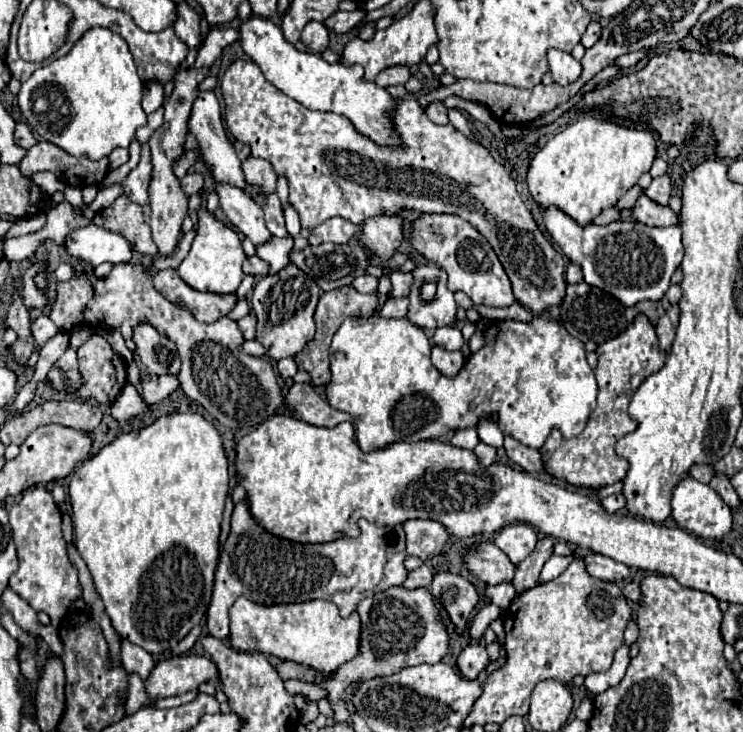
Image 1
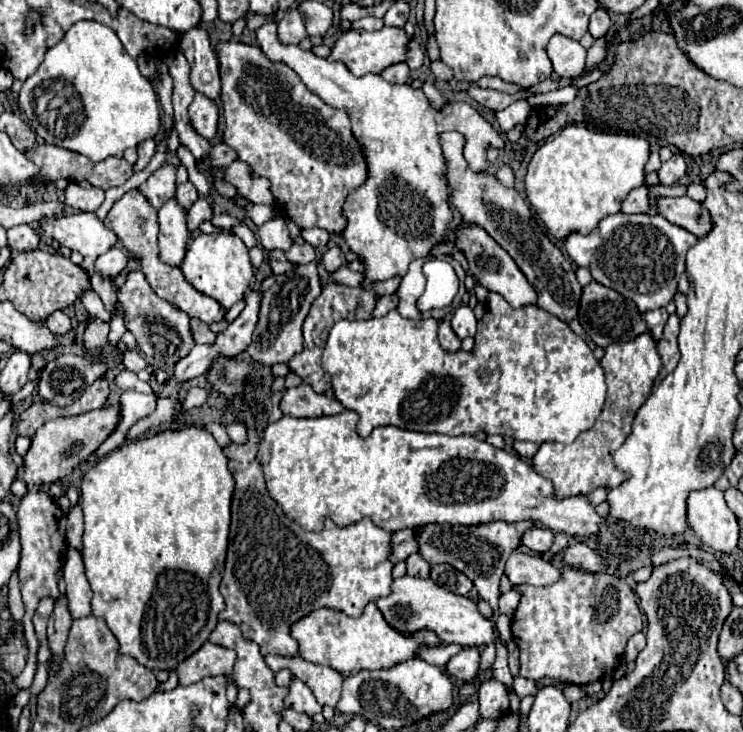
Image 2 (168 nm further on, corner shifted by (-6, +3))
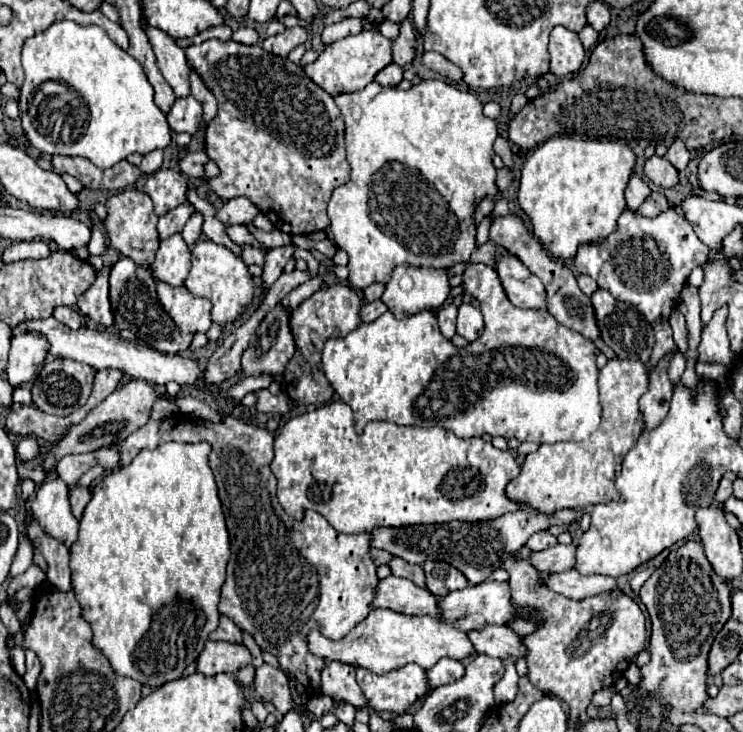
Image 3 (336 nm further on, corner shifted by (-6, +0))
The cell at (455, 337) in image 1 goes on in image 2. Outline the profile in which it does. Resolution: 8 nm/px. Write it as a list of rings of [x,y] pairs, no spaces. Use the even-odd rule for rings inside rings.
[[[460,306],[452,314],[452,328],[454,328],[458,338],[474,336],[476,334],[476,324],[478,324],[478,320],[476,320],[474,310],[470,306]]]

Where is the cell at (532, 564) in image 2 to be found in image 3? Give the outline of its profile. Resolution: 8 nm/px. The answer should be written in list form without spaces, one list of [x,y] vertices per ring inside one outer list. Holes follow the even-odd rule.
[[[570,569],[564,573],[546,573],[542,585],[570,599],[584,599],[616,589],[616,579],[606,575],[580,575],[576,569]]]

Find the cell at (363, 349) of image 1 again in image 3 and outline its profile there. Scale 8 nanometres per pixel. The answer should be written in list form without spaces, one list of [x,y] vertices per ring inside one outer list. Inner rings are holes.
[[[470,265],[463,273],[464,293],[471,294],[478,303],[480,311],[484,317],[484,331],[474,343],[468,343],[466,347],[458,349],[454,347],[446,337],[442,337],[438,325],[436,325],[436,315],[430,311],[412,315],[408,319],[396,319],[390,311],[384,313],[384,317],[372,321],[372,323],[362,323],[356,331],[348,333],[346,337],[336,337],[328,339],[322,351],[322,369],[328,379],[328,383],[334,387],[334,391],[340,395],[344,403],[348,403],[354,411],[354,421],[356,421],[356,433],[364,433],[364,425],[368,421],[392,421],[396,425],[410,425],[410,427],[444,427],[452,431],[456,437],[470,439],[470,437],[482,437],[482,435],[492,435],[492,437],[504,437],[504,439],[518,439],[518,441],[534,441],[538,445],[542,443],[560,443],[560,441],[584,441],[588,439],[600,425],[602,417],[602,403],[600,403],[600,393],[598,393],[598,367],[596,367],[596,355],[594,355],[594,345],[590,339],[582,337],[580,333],[560,325],[546,309],[520,309],[514,307],[498,279],[498,273],[488,267],[488,265]]]

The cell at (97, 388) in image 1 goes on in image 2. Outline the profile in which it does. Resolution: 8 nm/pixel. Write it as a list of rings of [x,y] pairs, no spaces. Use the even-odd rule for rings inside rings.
[[[100,318],[90,320],[86,334],[84,334],[84,346],[92,352],[102,352],[106,338],[108,338],[108,322],[104,322]]]

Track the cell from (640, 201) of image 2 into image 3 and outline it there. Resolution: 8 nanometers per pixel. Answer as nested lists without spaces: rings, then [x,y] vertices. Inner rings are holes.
[[[650,193],[646,199],[644,199],[644,203],[638,207],[638,213],[640,215],[644,215],[644,217],[656,217],[656,215],[660,215],[664,209],[668,209],[668,201],[666,201],[666,197],[662,195],[662,193]]]

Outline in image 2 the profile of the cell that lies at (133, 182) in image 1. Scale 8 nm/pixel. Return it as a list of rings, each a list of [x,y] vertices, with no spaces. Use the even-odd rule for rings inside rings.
[[[160,166],[138,190],[148,198],[154,208],[160,208],[176,194],[176,166]]]

